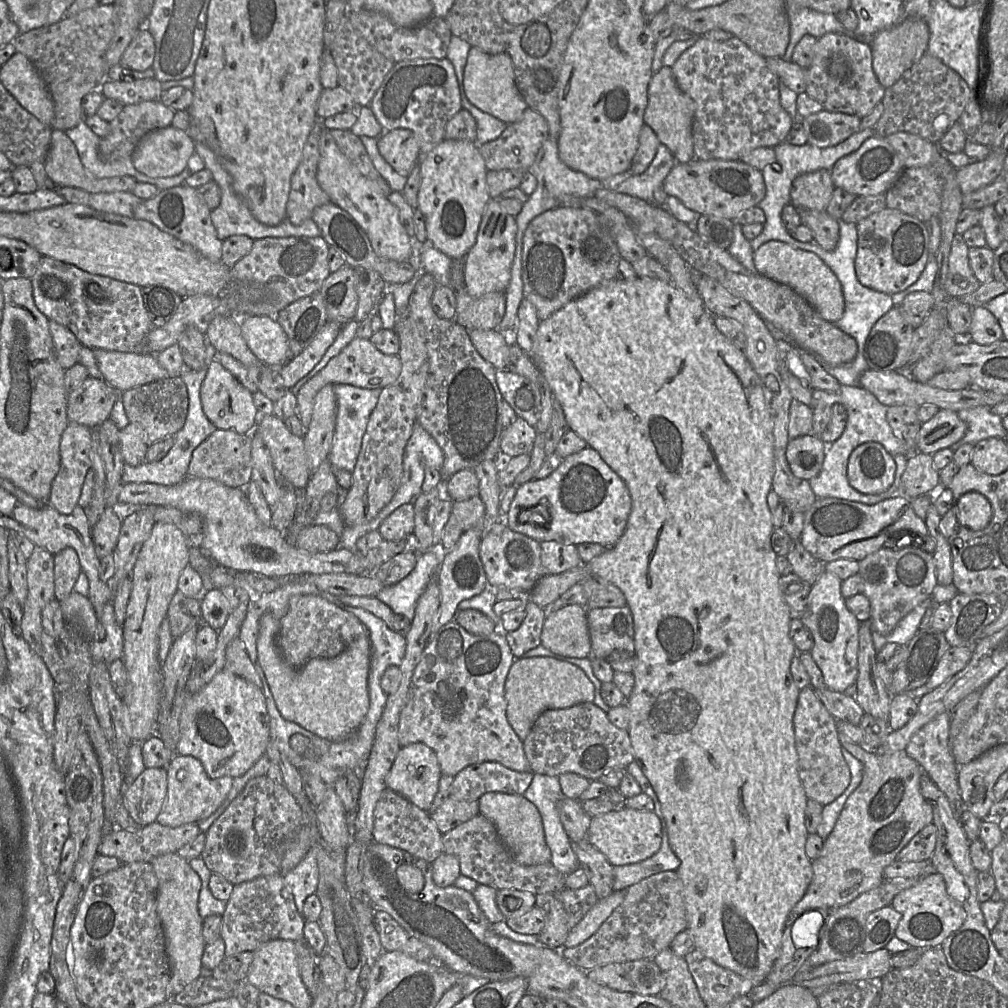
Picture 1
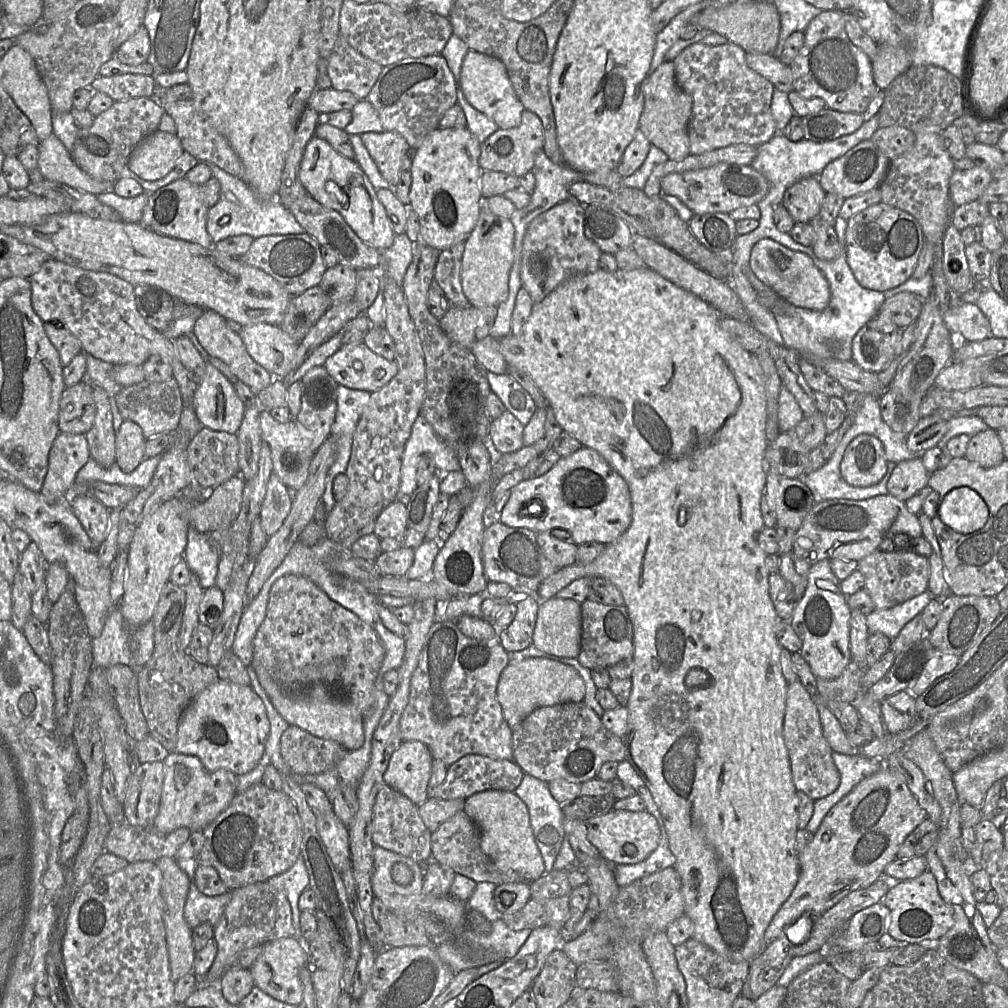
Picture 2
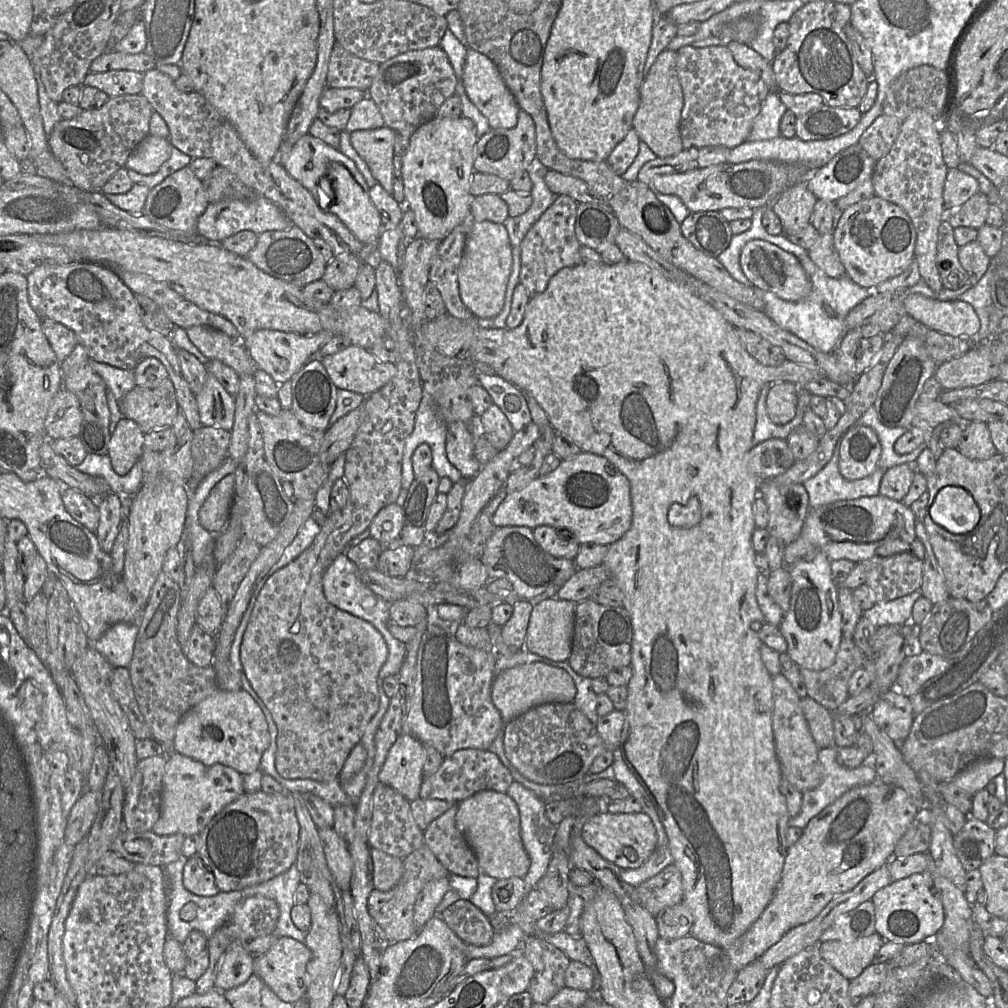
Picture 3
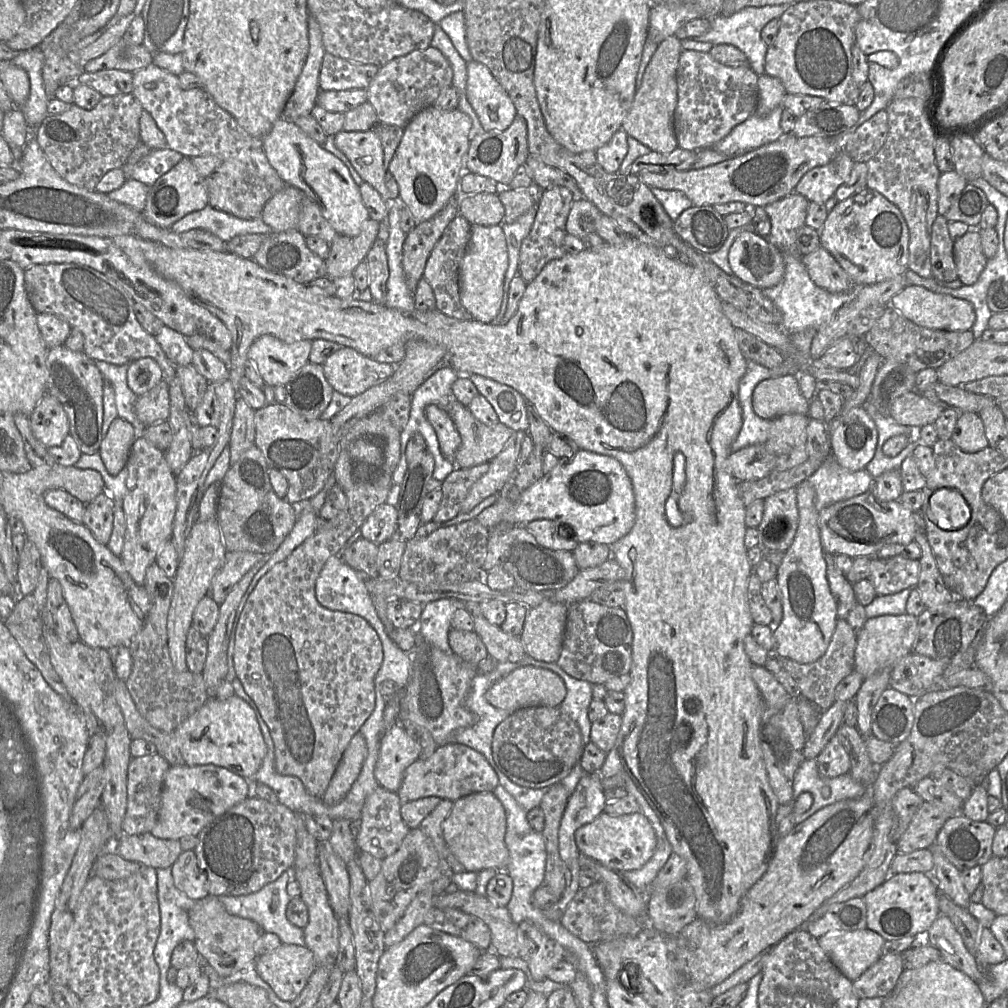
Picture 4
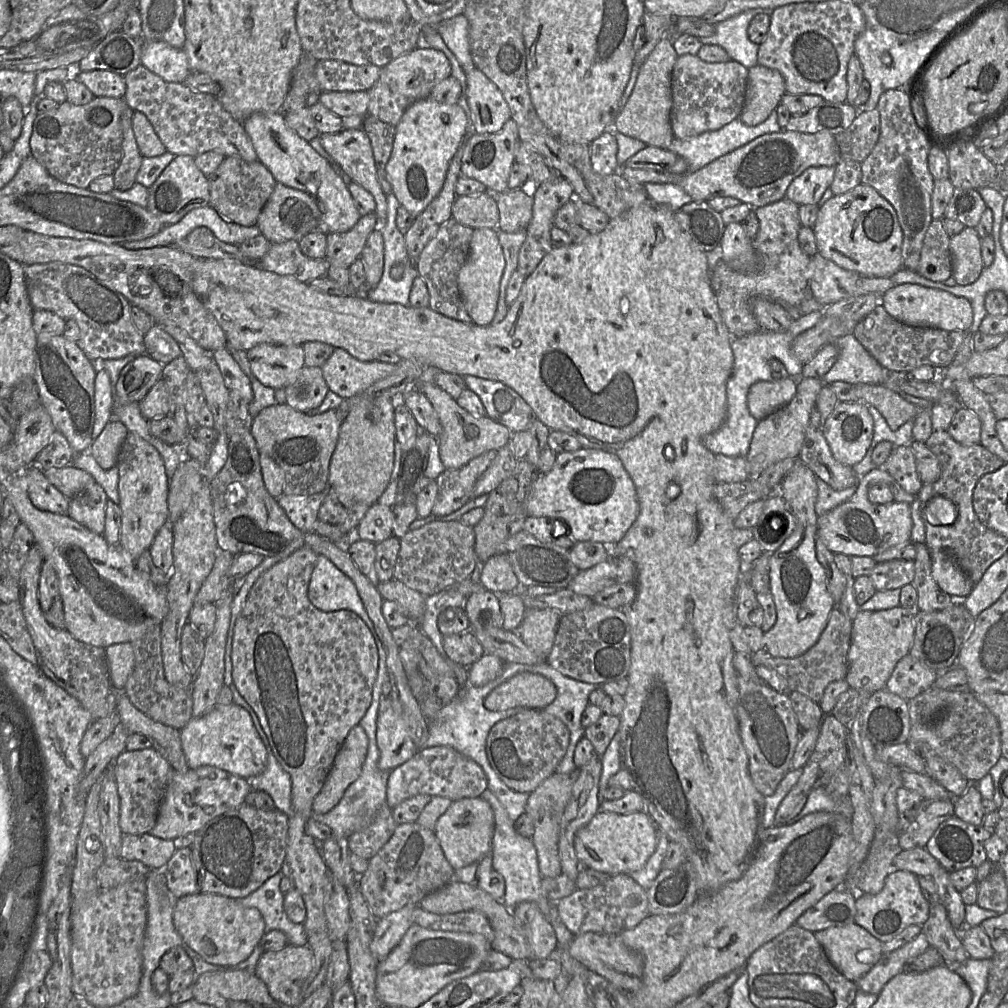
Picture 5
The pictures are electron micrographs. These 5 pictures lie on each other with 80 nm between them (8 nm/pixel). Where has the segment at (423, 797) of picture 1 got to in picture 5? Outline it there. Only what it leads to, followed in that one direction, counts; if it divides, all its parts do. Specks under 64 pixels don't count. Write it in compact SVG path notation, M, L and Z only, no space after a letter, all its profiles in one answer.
M382 696L377 715L377 745L380 751L378 767L389 773L412 758L419 748L403 722L400 702Z

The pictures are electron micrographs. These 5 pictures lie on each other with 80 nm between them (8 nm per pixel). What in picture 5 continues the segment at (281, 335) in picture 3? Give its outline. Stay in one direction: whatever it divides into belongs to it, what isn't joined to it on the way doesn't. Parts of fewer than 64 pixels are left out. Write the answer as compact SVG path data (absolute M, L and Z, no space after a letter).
M261 343L247 351L253 376L275 390L289 386L305 367L302 345Z

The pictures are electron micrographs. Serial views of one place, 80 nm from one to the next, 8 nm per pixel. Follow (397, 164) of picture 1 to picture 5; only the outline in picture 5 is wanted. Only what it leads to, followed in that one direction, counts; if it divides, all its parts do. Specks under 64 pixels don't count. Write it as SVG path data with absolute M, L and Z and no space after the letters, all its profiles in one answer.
M341 129L336 133L320 133L320 143L325 151L333 158L347 174L351 180L360 184L364 189L370 192L376 203L376 221L377 225L384 226L387 219L387 200L376 173L376 166L373 157L371 142L363 129Z

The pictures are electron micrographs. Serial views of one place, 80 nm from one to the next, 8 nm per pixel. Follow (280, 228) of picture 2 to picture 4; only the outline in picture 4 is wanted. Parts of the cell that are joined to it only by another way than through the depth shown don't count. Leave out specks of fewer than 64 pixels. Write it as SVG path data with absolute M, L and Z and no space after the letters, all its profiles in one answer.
M209 204L202 210L187 214L169 229L176 233L186 232L191 229L204 229L226 242L238 235L265 235L273 232L271 227L262 220L261 216L249 220L241 219L217 210Z

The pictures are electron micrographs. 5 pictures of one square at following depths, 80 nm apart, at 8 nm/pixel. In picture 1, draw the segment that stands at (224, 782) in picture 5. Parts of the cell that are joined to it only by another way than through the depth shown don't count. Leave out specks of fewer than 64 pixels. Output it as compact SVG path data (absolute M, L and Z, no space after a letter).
M175 755L166 768L167 796L156 822L170 827L187 823L198 823L212 815L225 801L234 778L224 776L212 779L206 773L202 763L195 757Z

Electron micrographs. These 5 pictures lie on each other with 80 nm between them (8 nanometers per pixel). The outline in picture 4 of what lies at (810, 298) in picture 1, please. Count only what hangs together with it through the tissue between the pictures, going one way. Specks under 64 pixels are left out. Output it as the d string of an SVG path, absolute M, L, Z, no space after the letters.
M752 231L738 235L729 250L728 261L734 276L759 289L777 286L785 275L783 253Z

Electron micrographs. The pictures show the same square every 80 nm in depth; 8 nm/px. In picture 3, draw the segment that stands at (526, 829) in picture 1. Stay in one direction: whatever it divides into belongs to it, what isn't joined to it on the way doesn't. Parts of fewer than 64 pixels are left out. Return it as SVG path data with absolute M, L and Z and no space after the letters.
M484 790L473 794L457 804L455 823L473 850L482 874L496 880L511 877L523 879L527 874L530 858L521 839L519 809L507 793Z

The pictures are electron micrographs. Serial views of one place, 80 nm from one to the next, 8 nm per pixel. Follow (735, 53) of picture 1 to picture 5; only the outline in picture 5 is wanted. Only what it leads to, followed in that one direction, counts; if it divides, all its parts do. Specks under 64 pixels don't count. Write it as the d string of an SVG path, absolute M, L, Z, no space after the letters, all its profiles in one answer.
M697 55L678 56L671 77L670 124L674 137L685 139L697 136L718 130L737 119L745 100L747 78L748 68L735 60L708 63Z

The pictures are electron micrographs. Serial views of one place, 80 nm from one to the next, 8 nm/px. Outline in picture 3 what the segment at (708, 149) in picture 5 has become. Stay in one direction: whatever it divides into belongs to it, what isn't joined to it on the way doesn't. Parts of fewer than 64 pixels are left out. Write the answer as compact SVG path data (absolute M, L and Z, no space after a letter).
M771 90L752 123L747 141L763 141L780 136L780 122L786 110L787 107L781 101L778 91Z

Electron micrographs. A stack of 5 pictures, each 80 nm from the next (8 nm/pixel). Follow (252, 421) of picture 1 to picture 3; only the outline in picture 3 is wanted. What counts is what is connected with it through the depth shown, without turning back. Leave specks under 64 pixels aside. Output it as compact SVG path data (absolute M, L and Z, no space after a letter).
M208 371L203 388L195 395L195 400L202 426L232 430L235 397Z

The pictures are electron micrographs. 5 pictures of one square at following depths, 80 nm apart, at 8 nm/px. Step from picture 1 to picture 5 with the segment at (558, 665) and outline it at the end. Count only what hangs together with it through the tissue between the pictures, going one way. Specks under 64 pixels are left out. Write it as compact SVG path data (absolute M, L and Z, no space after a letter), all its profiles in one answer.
M530 672L519 673L493 689L484 699L484 705L489 710L506 710L515 707L543 709L552 703L557 695L557 689L548 678Z

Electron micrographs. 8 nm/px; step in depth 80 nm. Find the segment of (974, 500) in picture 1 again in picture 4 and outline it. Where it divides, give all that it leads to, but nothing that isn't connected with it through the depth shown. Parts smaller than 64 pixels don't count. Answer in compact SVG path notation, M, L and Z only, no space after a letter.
M941 488L931 495L927 515L939 528L955 531L969 522L971 509L960 492Z

